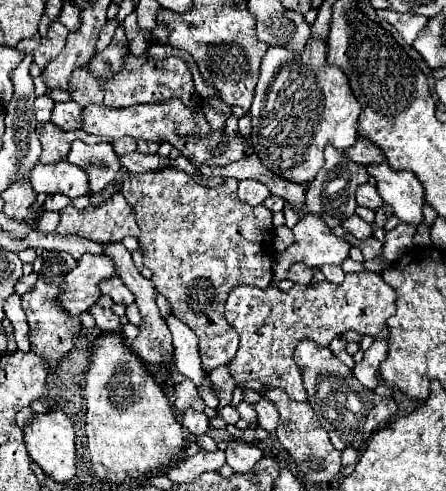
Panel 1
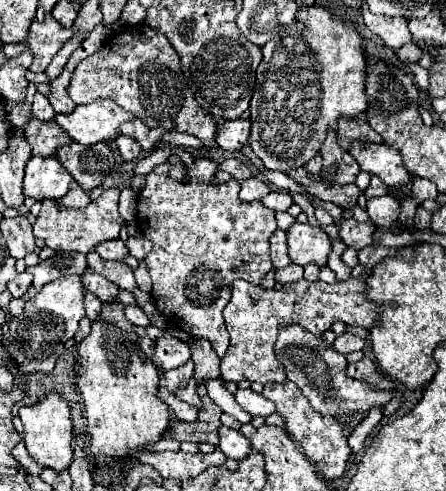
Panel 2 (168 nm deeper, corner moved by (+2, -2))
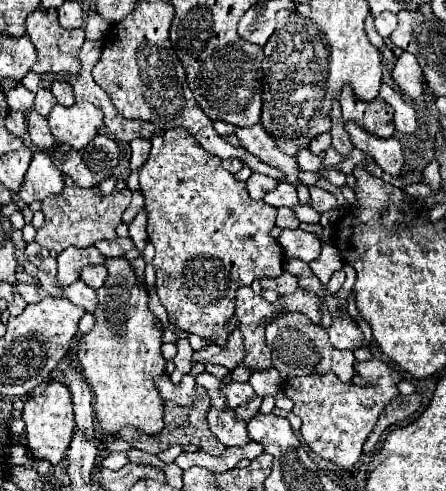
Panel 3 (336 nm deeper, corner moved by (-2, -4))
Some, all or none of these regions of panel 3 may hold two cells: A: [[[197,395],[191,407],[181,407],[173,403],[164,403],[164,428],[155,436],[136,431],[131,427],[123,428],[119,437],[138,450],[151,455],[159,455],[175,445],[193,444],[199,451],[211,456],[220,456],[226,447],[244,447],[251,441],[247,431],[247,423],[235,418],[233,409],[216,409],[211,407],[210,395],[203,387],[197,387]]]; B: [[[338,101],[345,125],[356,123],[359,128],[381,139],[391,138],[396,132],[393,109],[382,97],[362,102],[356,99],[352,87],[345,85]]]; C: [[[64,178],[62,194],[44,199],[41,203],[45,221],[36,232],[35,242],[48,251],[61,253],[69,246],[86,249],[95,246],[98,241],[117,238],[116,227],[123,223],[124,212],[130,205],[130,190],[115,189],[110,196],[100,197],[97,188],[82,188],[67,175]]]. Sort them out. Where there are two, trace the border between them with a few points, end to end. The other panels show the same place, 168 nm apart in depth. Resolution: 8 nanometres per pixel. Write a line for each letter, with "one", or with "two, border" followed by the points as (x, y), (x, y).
A: two, border (211, 407), (207, 411), (209, 430), (225, 447)
B: one
C: one

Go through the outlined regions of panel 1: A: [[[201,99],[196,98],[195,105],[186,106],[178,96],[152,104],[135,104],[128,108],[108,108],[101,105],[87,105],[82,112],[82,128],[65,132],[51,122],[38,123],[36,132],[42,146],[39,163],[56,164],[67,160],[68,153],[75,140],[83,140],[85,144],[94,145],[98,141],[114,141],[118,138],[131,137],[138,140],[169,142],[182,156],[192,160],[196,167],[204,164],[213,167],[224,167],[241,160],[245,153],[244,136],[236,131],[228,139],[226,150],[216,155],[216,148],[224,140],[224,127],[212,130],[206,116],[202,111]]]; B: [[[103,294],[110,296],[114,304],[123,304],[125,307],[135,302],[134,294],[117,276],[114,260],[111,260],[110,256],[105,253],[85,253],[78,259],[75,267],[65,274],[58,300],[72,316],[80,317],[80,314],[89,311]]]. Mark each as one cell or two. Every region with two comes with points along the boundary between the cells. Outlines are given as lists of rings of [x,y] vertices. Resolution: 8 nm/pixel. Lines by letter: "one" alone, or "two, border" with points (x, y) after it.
A: two, border (80, 129), (90, 134), (104, 136), (107, 139)
B: two, border (116, 275), (104, 279), (98, 285), (99, 291), (102, 294)

